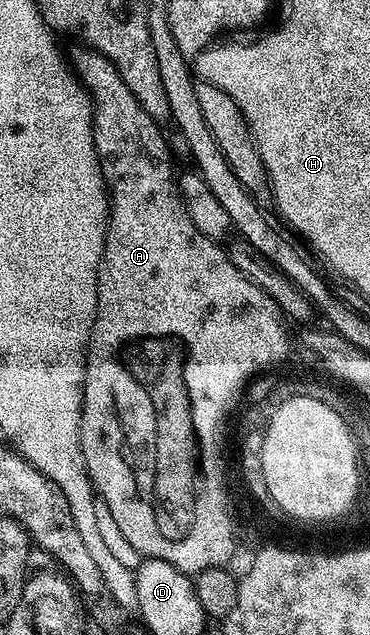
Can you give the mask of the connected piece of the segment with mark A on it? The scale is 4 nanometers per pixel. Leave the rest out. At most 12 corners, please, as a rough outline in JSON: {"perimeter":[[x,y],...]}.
{"perimeter":[[100,53],[80,449],[141,558],[227,566],[216,461],[280,308]]}

